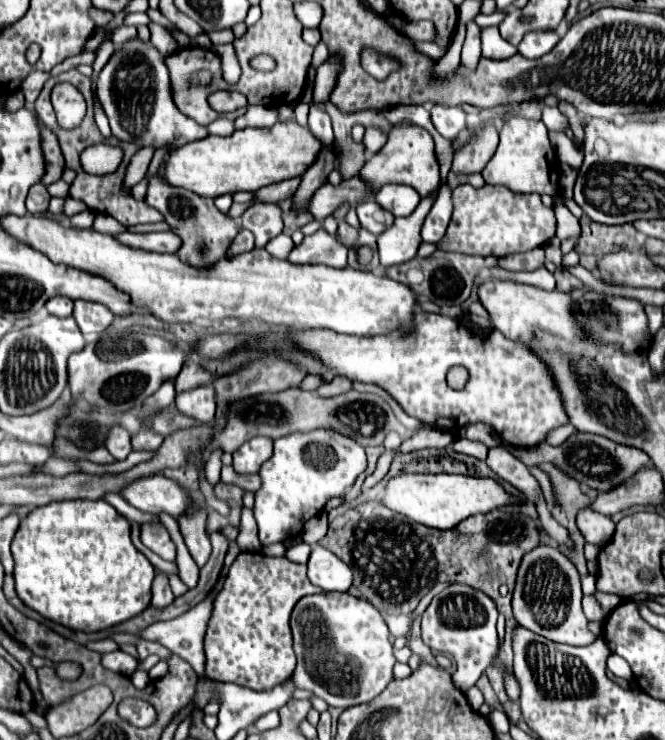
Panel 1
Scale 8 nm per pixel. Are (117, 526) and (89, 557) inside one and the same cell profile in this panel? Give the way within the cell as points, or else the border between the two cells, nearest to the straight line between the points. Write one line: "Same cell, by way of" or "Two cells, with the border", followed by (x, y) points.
Same cell, by way of (108, 550), (102, 564)

